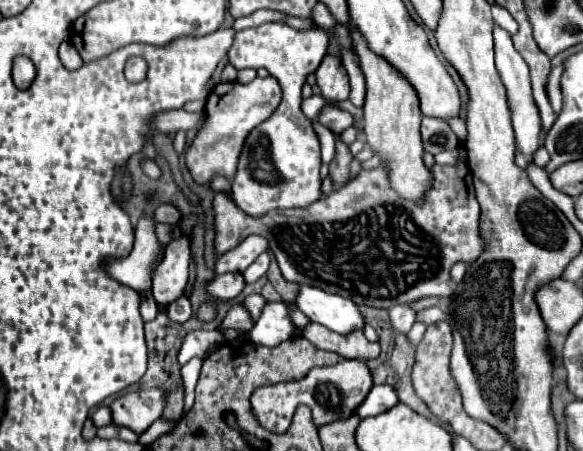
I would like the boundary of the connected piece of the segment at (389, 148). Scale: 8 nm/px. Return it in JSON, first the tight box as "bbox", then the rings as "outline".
{"bbox":[351,25,431,201],"outline":[[[351,25],[351,39],[353,39],[353,51],[359,57],[361,71],[367,81],[367,95],[363,105],[363,133],[367,139],[367,145],[383,159],[385,165],[389,165],[389,177],[391,187],[411,201],[419,201],[423,193],[427,191],[431,171],[423,163],[423,147],[421,147],[421,109],[419,109],[419,97],[411,83],[393,67],[389,61],[377,53],[373,53],[367,47],[365,37]]]}

